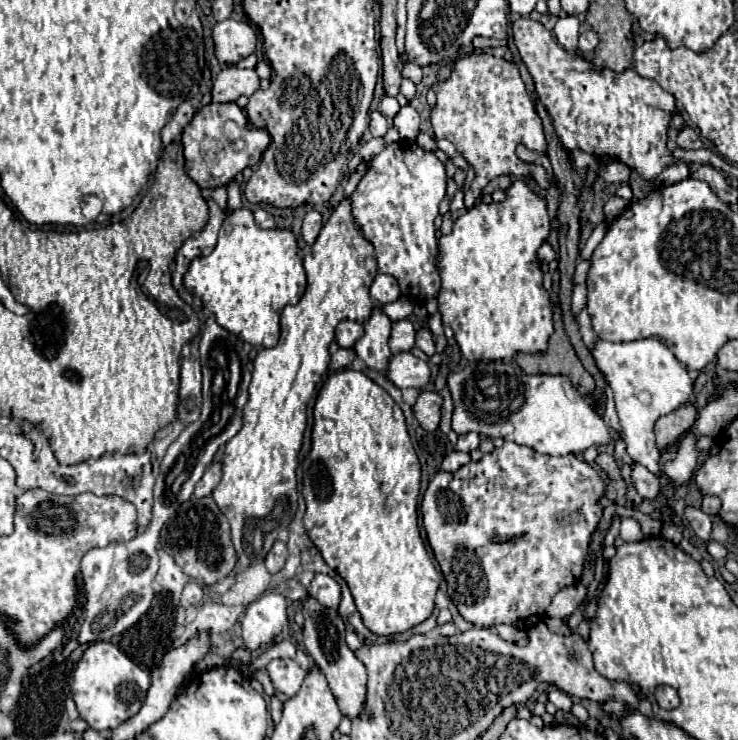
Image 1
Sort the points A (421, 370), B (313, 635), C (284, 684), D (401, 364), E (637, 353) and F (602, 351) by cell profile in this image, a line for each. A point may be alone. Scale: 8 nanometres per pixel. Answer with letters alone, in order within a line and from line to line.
A D
B
C
E F

